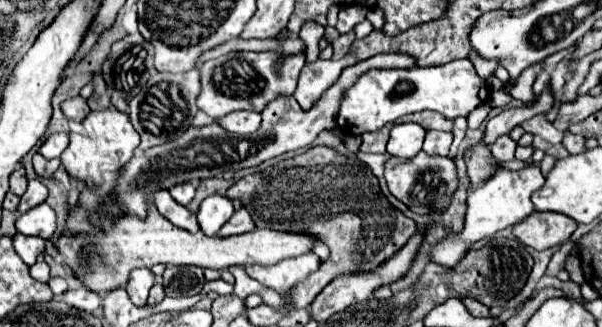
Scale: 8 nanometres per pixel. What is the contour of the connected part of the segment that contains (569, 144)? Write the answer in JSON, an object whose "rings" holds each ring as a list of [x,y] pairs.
{"rings":[[[565,133],[563,137],[563,147],[571,153],[571,155],[577,155],[577,153],[585,153],[585,137],[581,135],[573,135],[573,133]]]}

